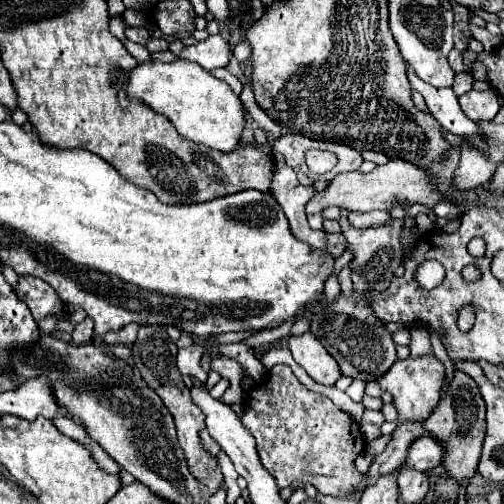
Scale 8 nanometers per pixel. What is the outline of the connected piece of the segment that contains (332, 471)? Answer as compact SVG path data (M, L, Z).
M275 365L265 383L247 391L241 421L255 437L261 463L275 477L279 489L299 481L311 483L321 495L345 497L361 483L353 461L365 449L365 439L357 423L327 397L305 389L289 365Z

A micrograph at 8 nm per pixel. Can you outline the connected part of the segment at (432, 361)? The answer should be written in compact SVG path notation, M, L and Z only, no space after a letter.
M431 355L431 357L407 357L403 361L395 361L393 367L379 379L381 391L387 391L393 395L393 405L397 409L397 421L417 421L423 423L437 407L439 403L439 389L445 379L443 365Z

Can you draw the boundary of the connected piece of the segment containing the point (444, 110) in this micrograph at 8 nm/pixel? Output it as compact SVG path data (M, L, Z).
M413 69L407 71L407 79L411 83L411 87L415 91L419 91L431 111L431 115L451 133L459 133L465 137L481 137L481 139L489 139L477 123L473 123L471 119L465 117L465 113L459 107L457 95L453 93L452 88L435 88L427 85L425 81L421 81Z

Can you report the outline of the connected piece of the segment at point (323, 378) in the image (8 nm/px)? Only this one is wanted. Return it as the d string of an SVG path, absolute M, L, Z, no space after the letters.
M303 333L297 337L291 335L287 345L293 353L293 359L309 373L313 381L321 385L335 385L335 381L341 377L337 361L325 351L325 347L321 347L313 333Z

